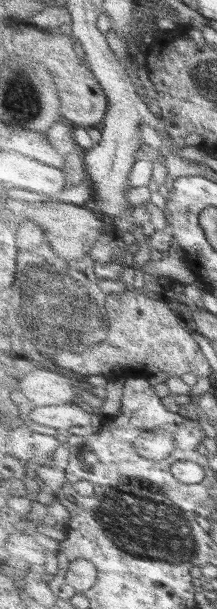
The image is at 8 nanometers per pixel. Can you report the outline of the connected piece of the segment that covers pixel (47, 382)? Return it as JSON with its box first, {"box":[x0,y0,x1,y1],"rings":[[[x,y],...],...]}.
{"box":[21,367,75,406],"rings":[[[37,367],[21,379],[21,394],[33,399],[35,406],[51,406],[52,403],[71,403],[75,396],[75,387],[71,382],[55,371]]]}

